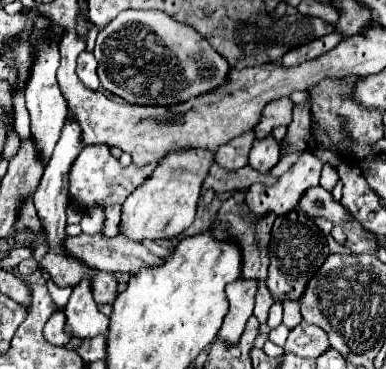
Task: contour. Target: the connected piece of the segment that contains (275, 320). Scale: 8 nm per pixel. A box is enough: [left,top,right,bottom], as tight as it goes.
[267,302,283,328]

